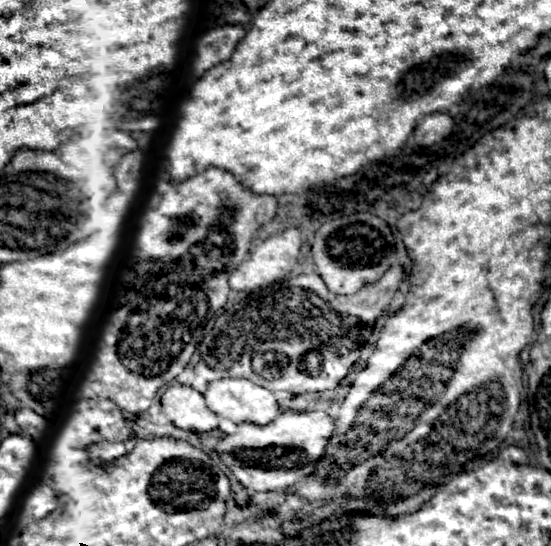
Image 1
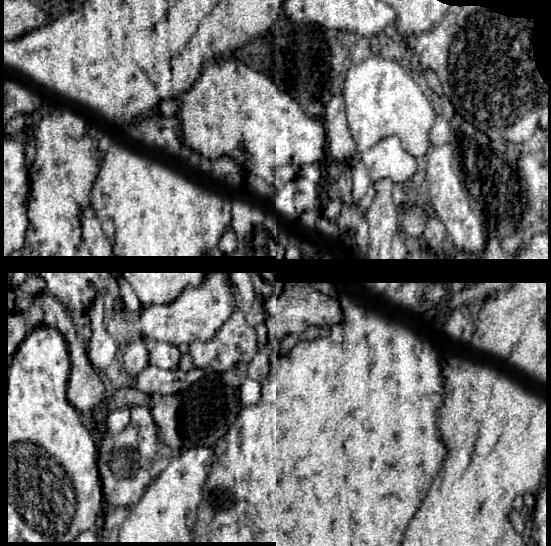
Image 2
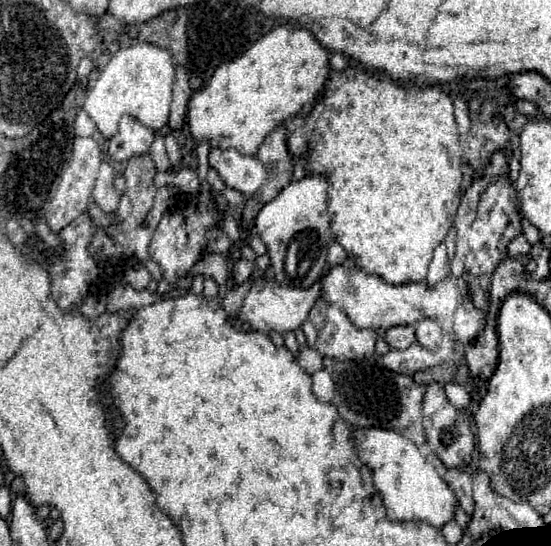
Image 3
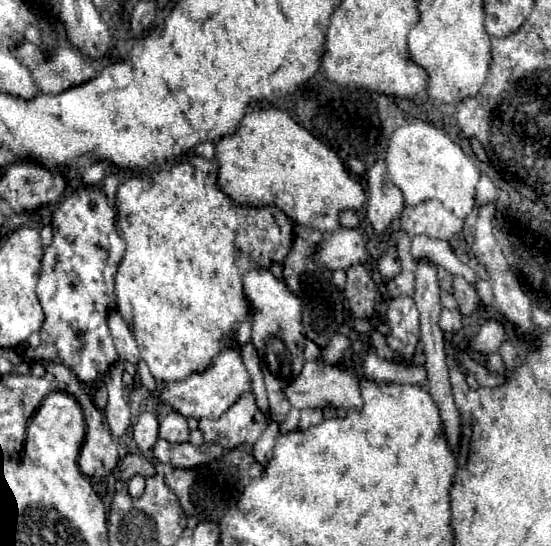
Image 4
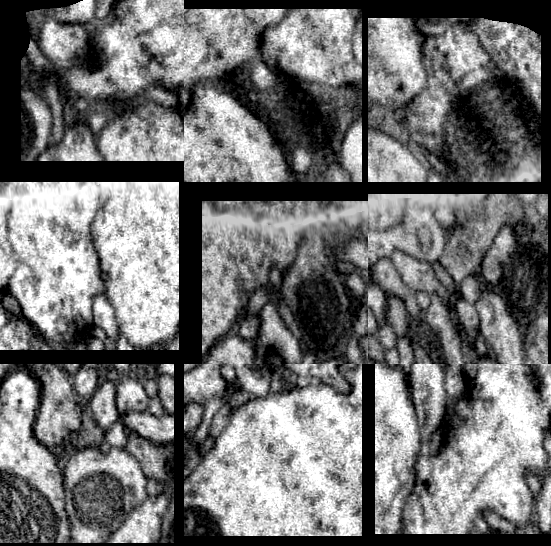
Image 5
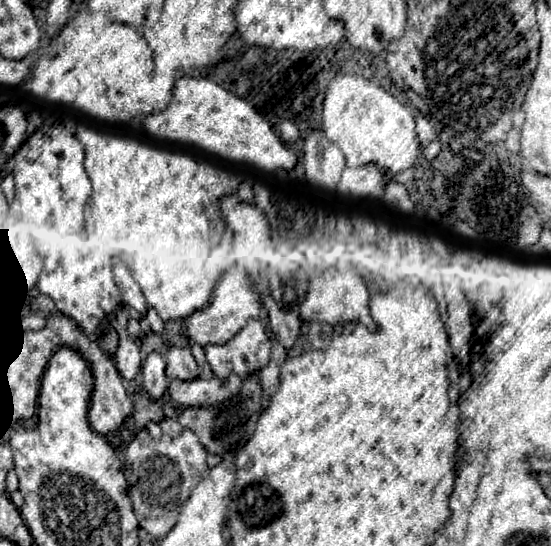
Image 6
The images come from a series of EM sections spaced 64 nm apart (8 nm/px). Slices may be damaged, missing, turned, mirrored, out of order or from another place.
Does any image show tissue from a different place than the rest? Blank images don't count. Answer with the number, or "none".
1

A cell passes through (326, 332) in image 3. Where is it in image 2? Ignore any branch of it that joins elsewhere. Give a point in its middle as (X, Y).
(235, 342)

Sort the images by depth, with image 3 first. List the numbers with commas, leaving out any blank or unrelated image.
3, 2, 4, 6, 5

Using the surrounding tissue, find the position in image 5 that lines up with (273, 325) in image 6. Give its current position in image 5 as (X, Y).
(236, 365)

